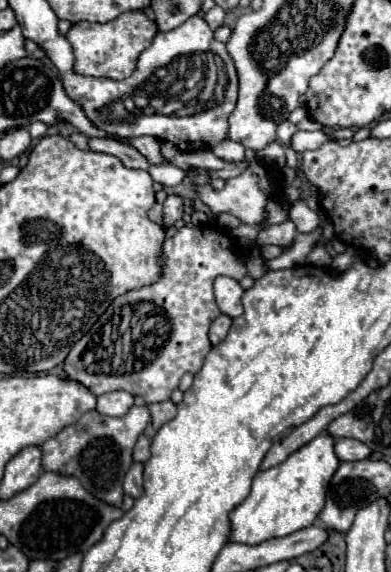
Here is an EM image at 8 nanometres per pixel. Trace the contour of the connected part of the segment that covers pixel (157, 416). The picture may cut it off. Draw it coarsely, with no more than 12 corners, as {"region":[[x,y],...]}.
{"region":[[171,400],[149,404],[157,430],[177,414]]}

